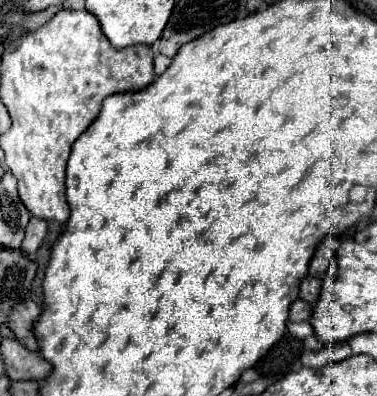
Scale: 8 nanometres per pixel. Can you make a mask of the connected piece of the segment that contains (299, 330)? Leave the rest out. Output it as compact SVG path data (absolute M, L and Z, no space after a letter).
M289 322L289 324L287 324L287 330L289 330L291 336L295 336L295 338L299 338L299 340L313 336L313 328L311 328L309 322L299 322L299 324Z

